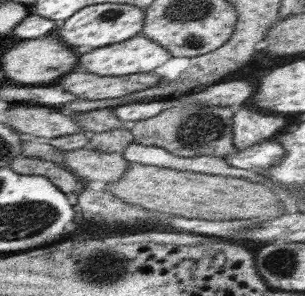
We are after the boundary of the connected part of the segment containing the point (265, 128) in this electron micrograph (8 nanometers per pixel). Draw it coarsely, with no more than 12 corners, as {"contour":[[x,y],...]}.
{"contour":[[238,106],[233,116],[234,146],[244,150],[274,140],[283,116]]}

